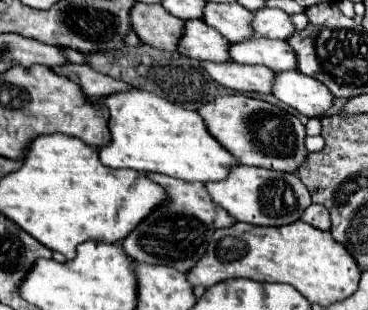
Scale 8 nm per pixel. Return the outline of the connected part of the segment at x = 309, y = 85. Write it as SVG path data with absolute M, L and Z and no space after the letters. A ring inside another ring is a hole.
M303 73L277 75L273 95L309 119L321 117L333 105L333 93L321 81Z

